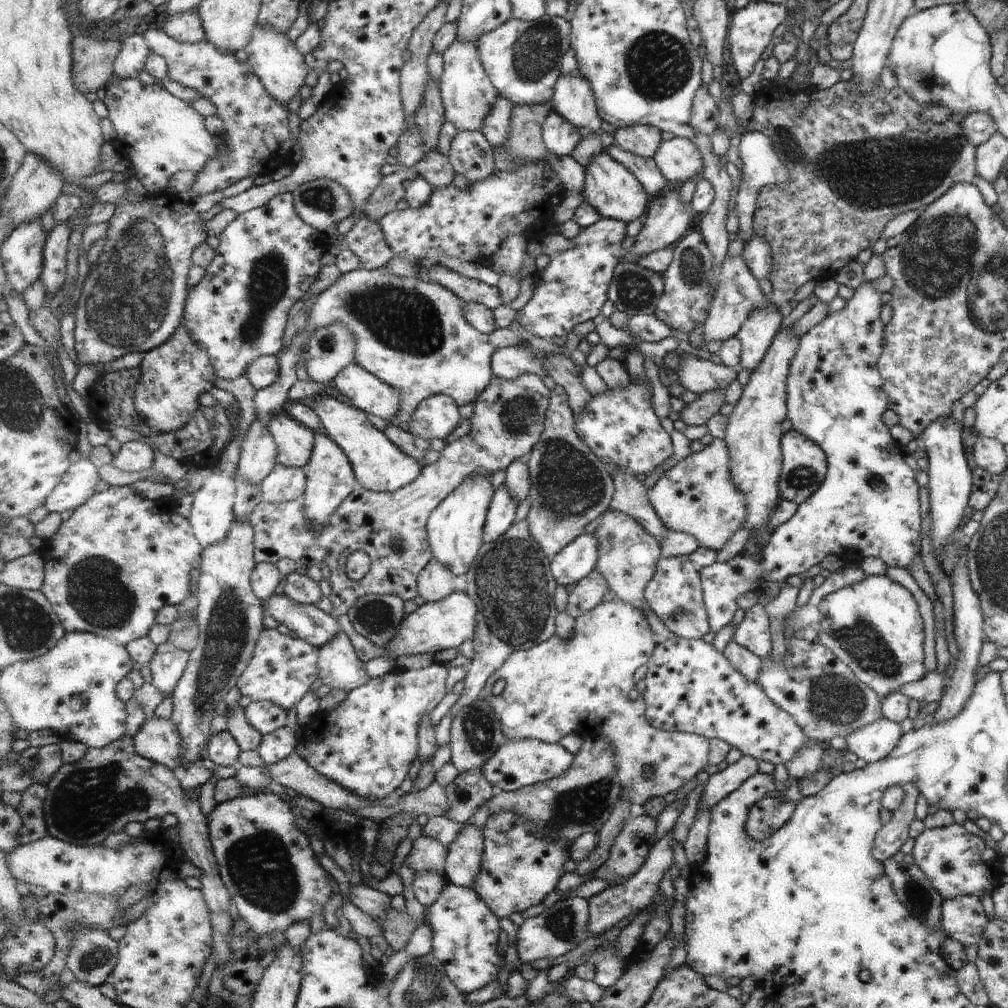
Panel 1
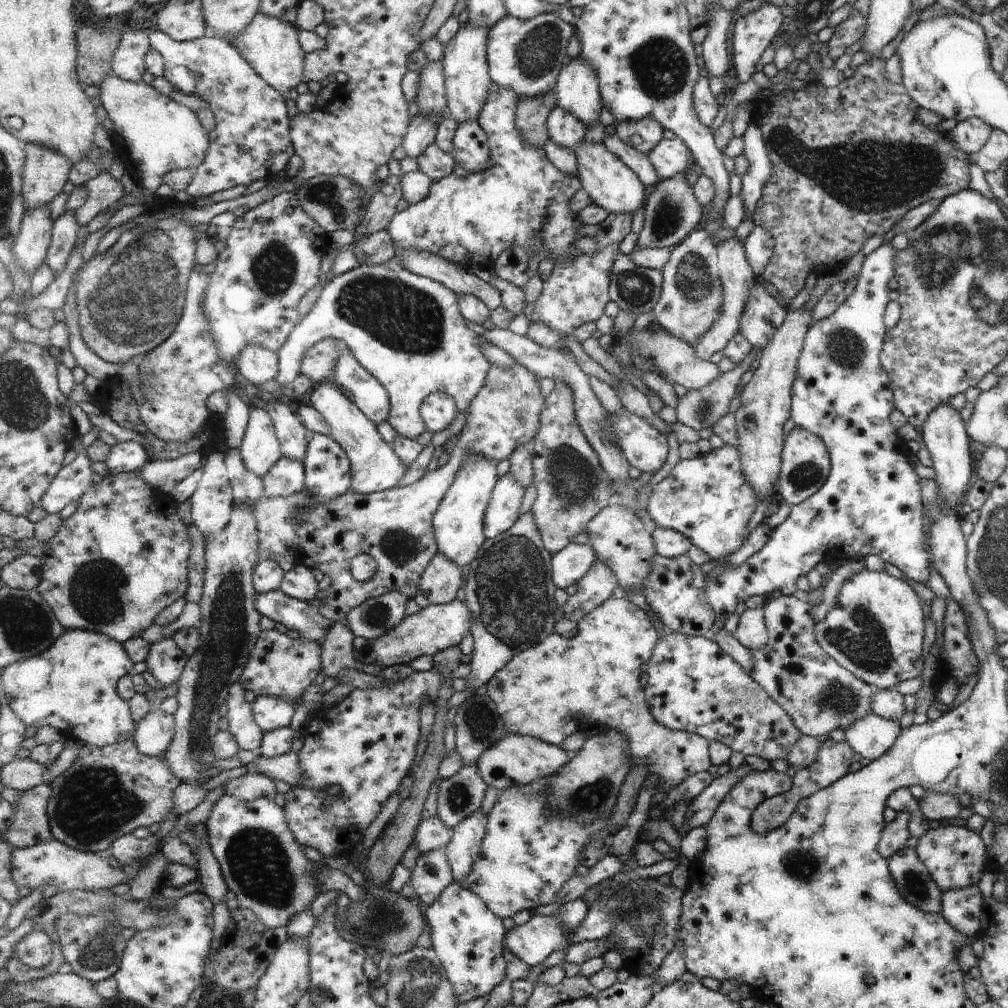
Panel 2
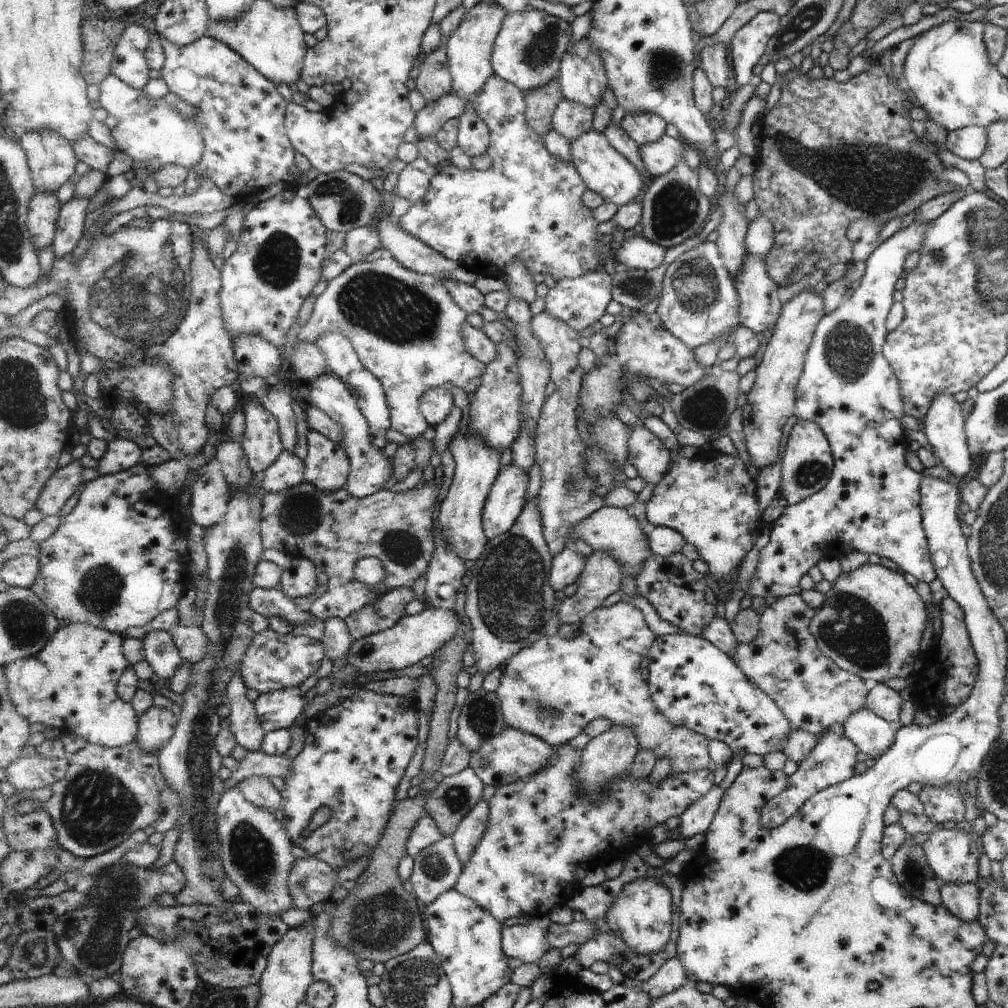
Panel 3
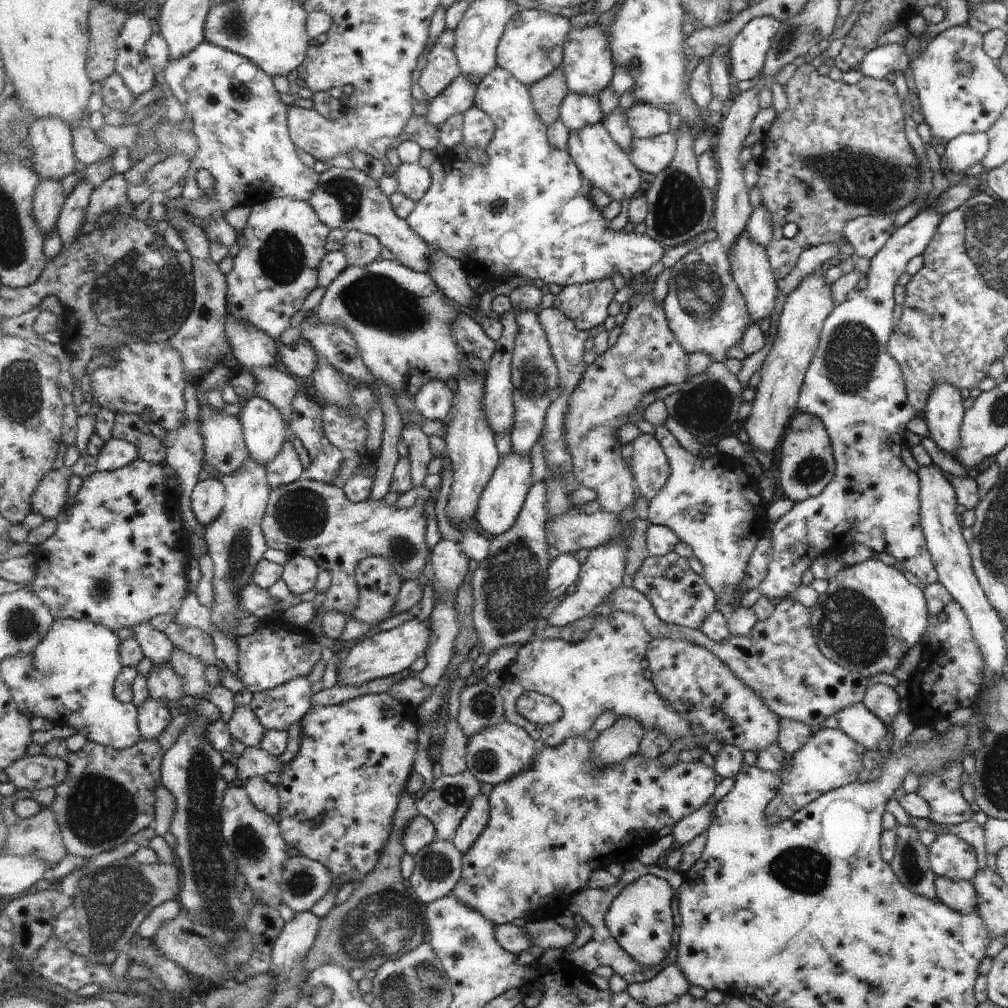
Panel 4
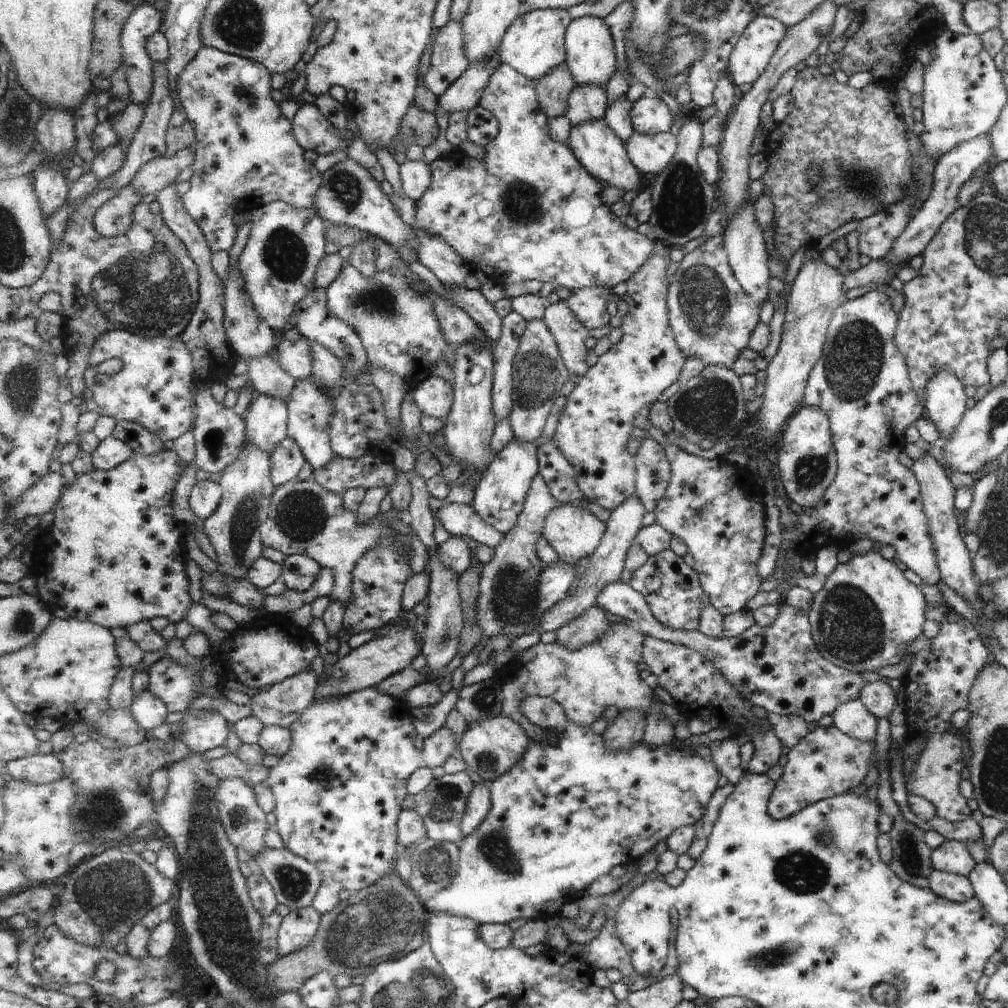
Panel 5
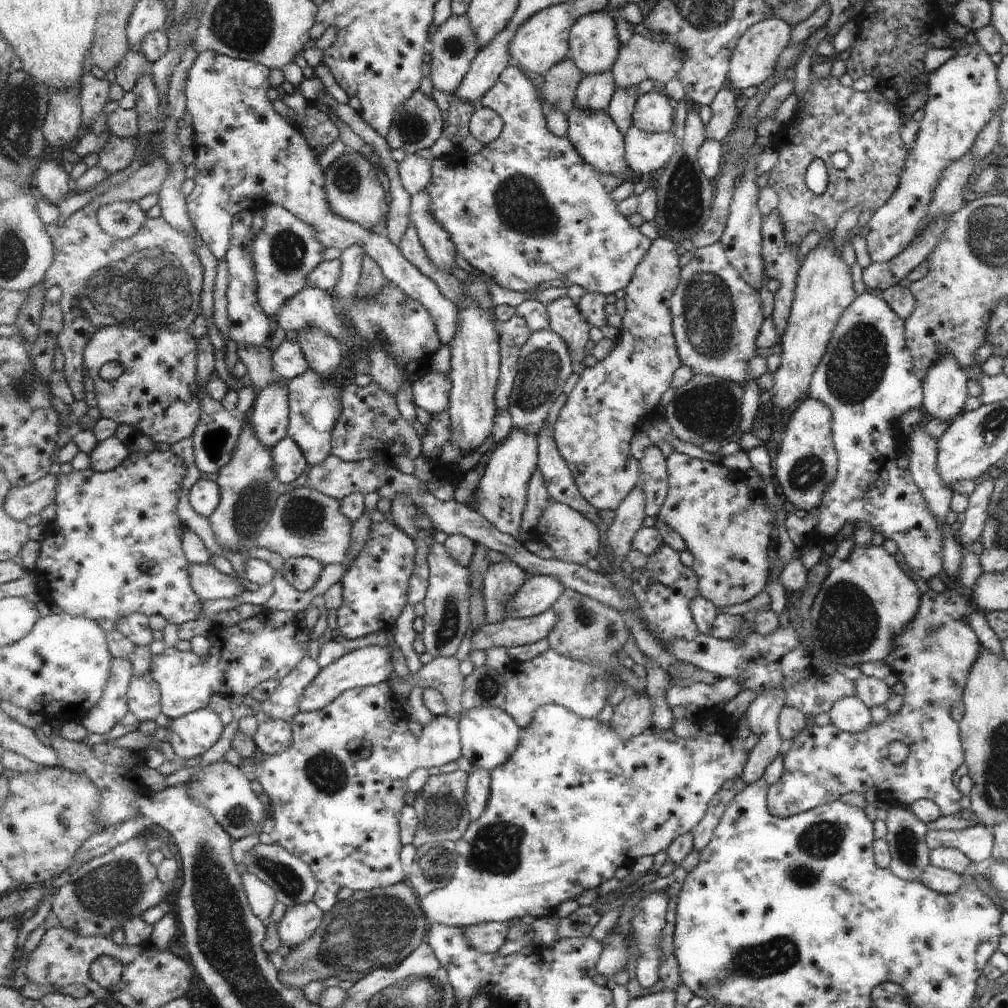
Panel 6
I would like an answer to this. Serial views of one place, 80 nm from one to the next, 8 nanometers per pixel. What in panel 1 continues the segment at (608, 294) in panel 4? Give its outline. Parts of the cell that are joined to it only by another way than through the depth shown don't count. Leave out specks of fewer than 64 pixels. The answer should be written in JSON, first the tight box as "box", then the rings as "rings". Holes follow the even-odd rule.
{"box":[516,217,628,340],"rings":[[[603,217],[594,225],[582,228],[578,236],[571,240],[575,246],[563,252],[559,252],[552,256],[548,267],[544,271],[537,271],[532,276],[533,296],[518,311],[516,320],[529,333],[551,340],[554,336],[567,336],[573,332],[573,328],[581,322],[594,321],[601,314],[603,304],[610,300],[608,290],[615,276],[616,266],[628,257],[624,250],[623,243],[627,237],[627,223],[619,219],[608,219]]]}

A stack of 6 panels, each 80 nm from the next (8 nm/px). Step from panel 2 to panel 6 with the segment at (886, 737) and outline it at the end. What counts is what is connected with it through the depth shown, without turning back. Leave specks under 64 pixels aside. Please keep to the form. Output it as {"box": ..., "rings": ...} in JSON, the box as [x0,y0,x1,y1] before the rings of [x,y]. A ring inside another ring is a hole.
{"box":[827,694,872,734],"rings":[[[853,694],[838,698],[827,711],[830,723],[839,731],[857,734],[872,724],[869,709]]]}

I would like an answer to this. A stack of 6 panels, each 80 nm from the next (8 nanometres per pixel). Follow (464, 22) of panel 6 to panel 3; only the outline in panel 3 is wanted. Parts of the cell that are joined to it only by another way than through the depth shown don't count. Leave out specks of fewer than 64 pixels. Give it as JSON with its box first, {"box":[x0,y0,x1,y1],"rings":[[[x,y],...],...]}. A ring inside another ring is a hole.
{"box":[415,36,454,104],"rings":[[[444,36],[438,49],[426,52],[424,61],[418,69],[418,76],[415,78],[416,90],[427,100],[427,104],[445,96],[454,88],[448,57],[449,41],[450,37]]]}

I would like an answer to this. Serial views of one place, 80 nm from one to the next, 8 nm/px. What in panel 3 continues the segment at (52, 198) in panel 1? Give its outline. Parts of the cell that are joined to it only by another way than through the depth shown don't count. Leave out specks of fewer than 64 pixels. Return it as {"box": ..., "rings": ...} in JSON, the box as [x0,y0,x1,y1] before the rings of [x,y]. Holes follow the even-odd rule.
{"box":[20,131,77,193],"rings":[[[31,131],[20,136],[20,143],[25,149],[36,186],[36,192],[47,191],[56,193],[66,182],[77,176],[77,161],[74,146],[72,142],[66,141],[59,133],[55,131]]]}

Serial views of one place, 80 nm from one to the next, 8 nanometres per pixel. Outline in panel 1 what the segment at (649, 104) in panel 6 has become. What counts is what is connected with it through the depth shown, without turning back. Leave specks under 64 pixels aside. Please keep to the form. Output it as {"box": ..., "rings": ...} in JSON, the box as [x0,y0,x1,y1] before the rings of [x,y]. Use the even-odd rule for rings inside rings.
{"box":[614,125,663,158],"rings":[[[653,125],[621,127],[614,132],[614,142],[643,158],[654,158],[663,142],[661,131]]]}

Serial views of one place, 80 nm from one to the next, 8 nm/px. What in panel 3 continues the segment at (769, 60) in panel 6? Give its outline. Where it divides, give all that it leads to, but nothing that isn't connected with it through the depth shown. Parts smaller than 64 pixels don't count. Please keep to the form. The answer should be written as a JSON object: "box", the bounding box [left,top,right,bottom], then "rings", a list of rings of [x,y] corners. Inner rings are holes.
{"box":[730,11,780,86],"rings":[[[767,11],[760,12],[748,25],[738,29],[730,44],[730,55],[735,79],[741,86],[748,85],[758,73],[759,58],[765,44],[779,28],[780,18]]]}

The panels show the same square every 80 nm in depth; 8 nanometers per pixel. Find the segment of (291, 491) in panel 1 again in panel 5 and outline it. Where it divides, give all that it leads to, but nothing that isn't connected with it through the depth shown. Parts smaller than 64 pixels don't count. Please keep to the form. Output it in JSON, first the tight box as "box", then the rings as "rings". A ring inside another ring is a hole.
{"box":[270,436,307,488],"rings":[[[289,436],[270,457],[272,460],[271,476],[277,488],[297,480],[301,474],[301,468],[307,464],[306,455],[303,454],[298,442]]]}

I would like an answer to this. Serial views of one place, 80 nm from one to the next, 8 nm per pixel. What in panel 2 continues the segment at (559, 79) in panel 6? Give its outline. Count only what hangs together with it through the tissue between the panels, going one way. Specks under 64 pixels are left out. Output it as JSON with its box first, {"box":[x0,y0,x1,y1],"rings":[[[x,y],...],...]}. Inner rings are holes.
{"box":[516,90,558,148],"rings":[[[555,90],[535,98],[522,98],[516,112],[516,123],[522,139],[545,148],[551,139],[548,133],[548,118],[557,106],[558,96]]]}

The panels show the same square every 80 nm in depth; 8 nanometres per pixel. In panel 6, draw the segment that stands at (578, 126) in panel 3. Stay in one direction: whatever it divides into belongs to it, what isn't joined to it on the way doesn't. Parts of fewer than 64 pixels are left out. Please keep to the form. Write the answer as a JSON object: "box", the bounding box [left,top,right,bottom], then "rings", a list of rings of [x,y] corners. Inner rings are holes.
{"box":[576,71,617,111],"rings":[[[612,71],[587,75],[578,86],[576,104],[587,110],[607,111],[617,88]]]}

